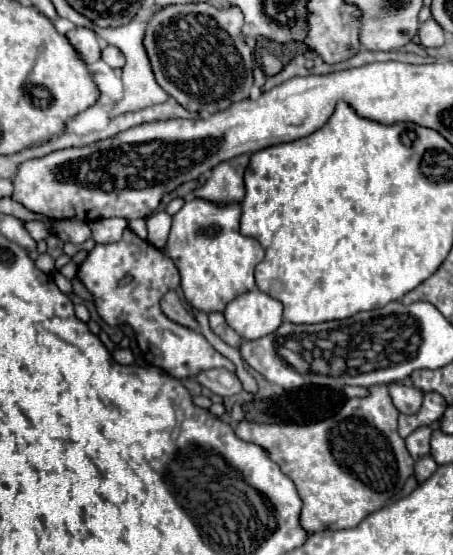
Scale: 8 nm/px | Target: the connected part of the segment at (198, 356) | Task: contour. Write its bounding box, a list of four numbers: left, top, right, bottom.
[76,228,234,380]

